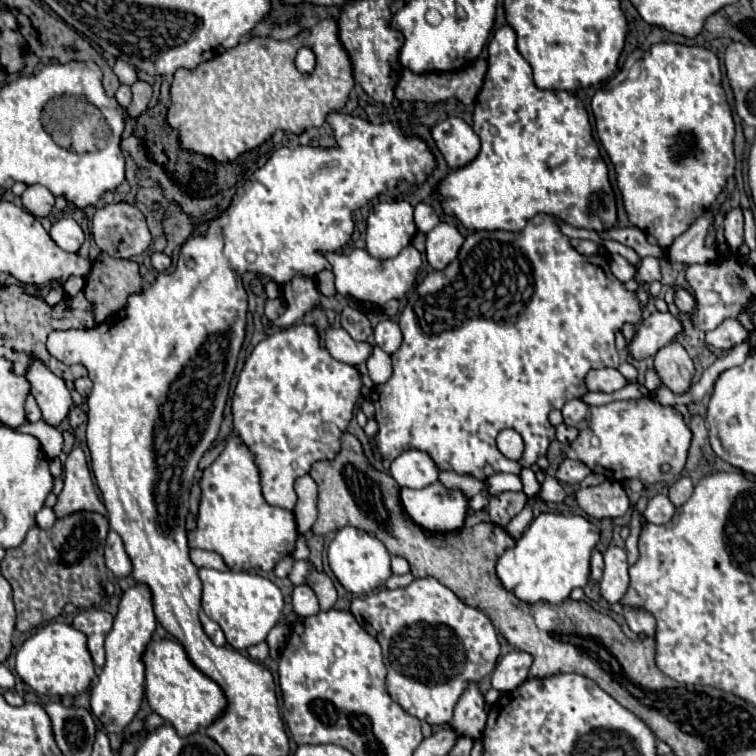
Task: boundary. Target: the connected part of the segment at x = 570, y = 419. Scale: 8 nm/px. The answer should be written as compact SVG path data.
M568 400L562 408L562 416L564 416L564 424L578 428L588 416L588 404L584 404L582 400Z

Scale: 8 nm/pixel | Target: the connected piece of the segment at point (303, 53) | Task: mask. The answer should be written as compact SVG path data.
M302 46L298 52L296 52L296 68L304 74L312 72L316 66L316 54L312 52L312 48L308 46Z

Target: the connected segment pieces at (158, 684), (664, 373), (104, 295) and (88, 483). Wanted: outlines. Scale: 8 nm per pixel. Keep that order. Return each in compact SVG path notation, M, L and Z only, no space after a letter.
M152 640L142 660L146 664L146 698L152 710L170 722L180 736L190 736L192 732L208 728L224 714L228 700L222 688L190 662L188 654L178 642Z
M672 342L656 352L654 370L660 376L660 382L674 394L686 394L692 386L694 364L678 342Z
M100 252L98 258L94 260L94 266L86 278L84 286L84 296L88 296L88 302L94 306L94 320L100 324L108 316L116 314L118 310L124 310L128 306L128 296L132 292L142 292L144 280L138 274L138 264L132 260L120 260L112 258L106 252Z
M76 442L74 450L68 454L64 462L64 490L58 496L54 512L58 518L64 518L70 516L72 512L84 512L84 510L100 512L102 516L106 516L106 508L94 490L94 482L84 452Z

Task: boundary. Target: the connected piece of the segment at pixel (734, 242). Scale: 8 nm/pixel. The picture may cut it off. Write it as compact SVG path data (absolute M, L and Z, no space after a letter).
M734 208L724 218L724 236L732 248L738 248L744 242L744 216L740 208Z

